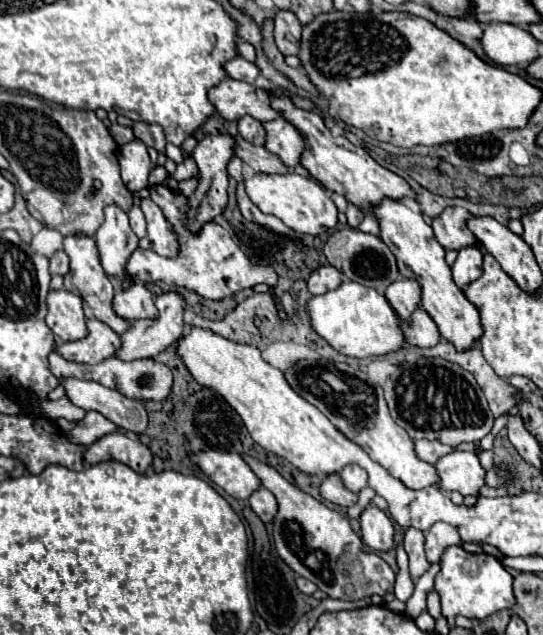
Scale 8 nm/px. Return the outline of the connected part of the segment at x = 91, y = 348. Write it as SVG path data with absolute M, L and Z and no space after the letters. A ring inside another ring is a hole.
M90 319L88 331L90 335L82 341L56 345L58 353L68 361L78 361L78 363L88 363L88 365L96 365L116 355L116 349L120 349L120 337L108 325L104 325L102 321Z

